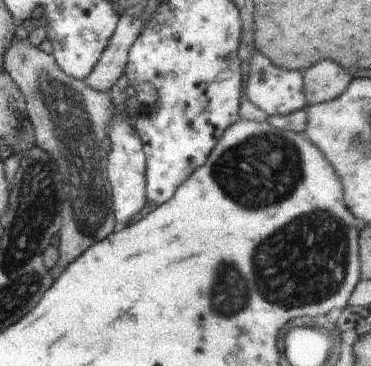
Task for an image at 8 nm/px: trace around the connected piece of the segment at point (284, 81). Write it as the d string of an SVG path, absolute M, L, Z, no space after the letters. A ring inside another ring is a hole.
M257 49L251 64L248 66L249 76L247 76L247 88L245 94L247 98L267 114L267 116L287 116L287 114L297 113L303 106L307 105L307 92L304 90L304 76L297 70L289 70L273 66L269 58L265 58Z

